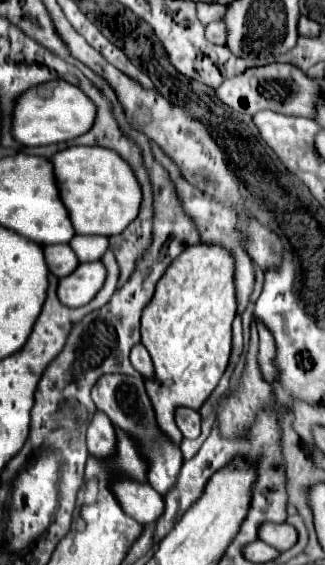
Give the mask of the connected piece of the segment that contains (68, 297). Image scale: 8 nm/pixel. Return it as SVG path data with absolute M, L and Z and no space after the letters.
M83 262L69 276L61 278L57 284L57 298L69 306L79 308L91 302L97 290L105 282L105 268L101 262Z

